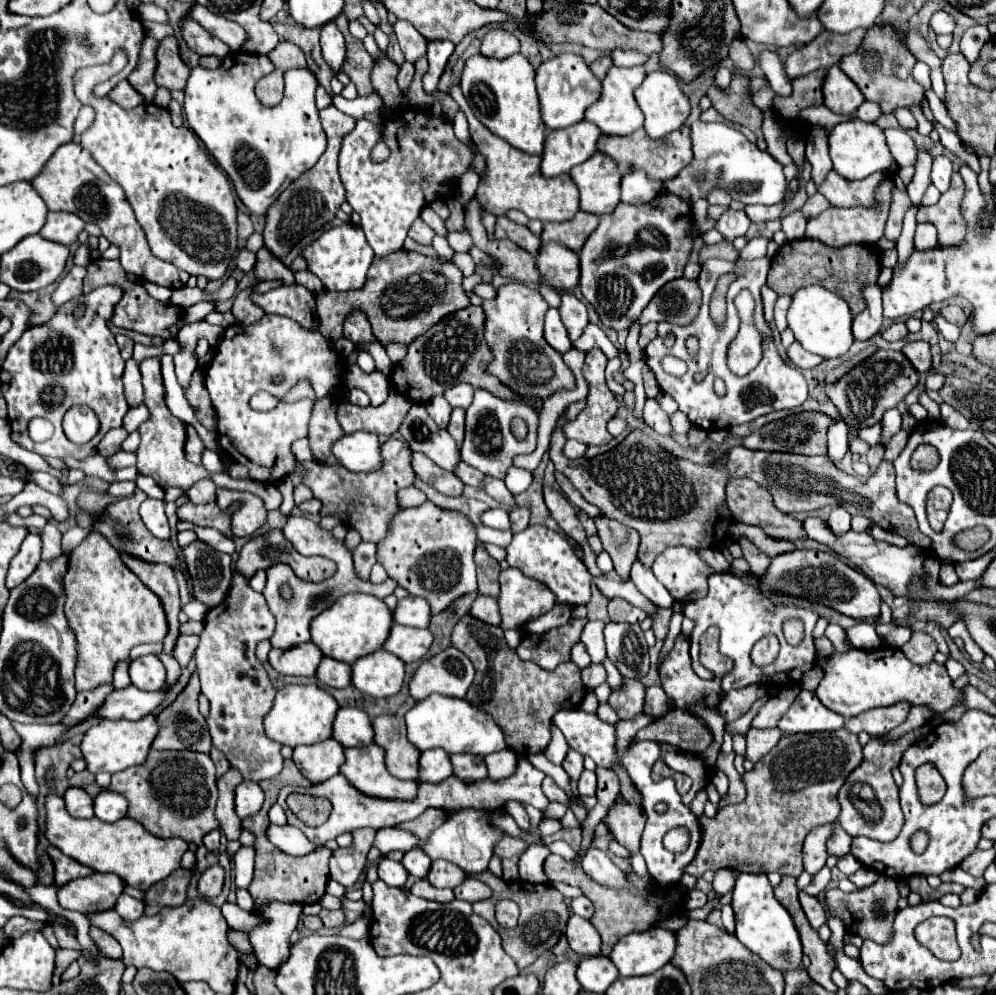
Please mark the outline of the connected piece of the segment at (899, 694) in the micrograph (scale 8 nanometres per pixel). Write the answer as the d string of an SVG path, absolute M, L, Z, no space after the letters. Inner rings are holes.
M880 646L872 652L866 650L850 650L844 654L834 654L830 658L818 660L818 666L824 670L824 678L816 688L818 700L832 712L852 718L860 712L880 706L892 706L900 700L910 704L926 704L930 710L936 712L934 720L940 722L940 714L952 708L962 700L962 690L952 686L946 668L930 662L926 666L912 664L900 648L894 646Z

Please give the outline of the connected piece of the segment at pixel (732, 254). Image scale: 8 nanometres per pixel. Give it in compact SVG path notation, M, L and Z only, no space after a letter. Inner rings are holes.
M722 240L722 242L718 242L718 244L706 244L706 246L702 246L702 250L700 250L700 264L704 264L706 260L710 260L710 258L720 258L720 260L738 260L738 250L730 244L730 242L726 242L726 240Z

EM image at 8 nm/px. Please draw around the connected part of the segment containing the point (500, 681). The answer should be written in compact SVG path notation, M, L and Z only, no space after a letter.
M472 614L462 616L454 626L452 646L464 652L476 668L476 678L468 688L466 698L472 706L488 712L496 724L500 724L508 746L516 754L530 756L544 752L550 742L550 716L560 708L578 706L584 698L580 670L572 662L564 662L552 672L534 662L524 662L506 646L504 634L498 626L484 624L472 618Z

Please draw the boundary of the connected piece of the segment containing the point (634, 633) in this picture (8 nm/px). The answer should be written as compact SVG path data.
M608 622L604 638L606 654L624 678L642 678L648 674L648 644L644 640L644 632L640 626Z

